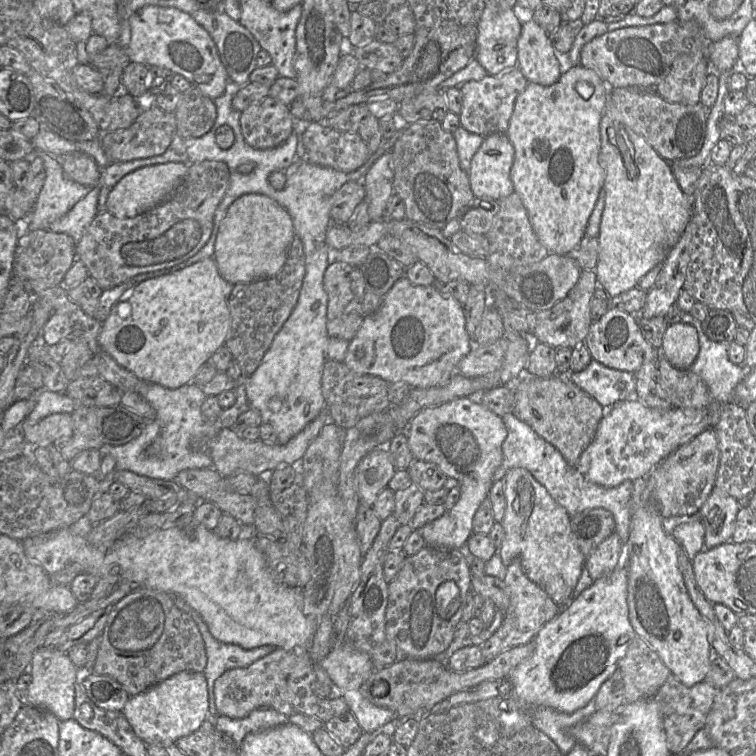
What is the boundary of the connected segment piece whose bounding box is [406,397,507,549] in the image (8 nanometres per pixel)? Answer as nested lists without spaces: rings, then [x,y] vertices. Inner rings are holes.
[[[459,397],[420,410],[409,423],[406,434],[414,459],[436,464],[447,477],[458,481],[460,489],[457,503],[419,532],[426,546],[460,549],[473,533],[474,515],[488,497],[493,475],[502,462],[502,444],[507,437],[505,424],[476,397]]]

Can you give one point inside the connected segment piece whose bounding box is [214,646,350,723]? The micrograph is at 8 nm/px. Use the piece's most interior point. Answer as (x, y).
(282, 680)

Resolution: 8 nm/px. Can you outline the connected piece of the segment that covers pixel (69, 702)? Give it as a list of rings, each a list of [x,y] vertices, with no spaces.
[[[40,647],[35,651],[30,665],[31,683],[26,703],[51,712],[59,721],[72,719],[75,709],[75,684],[78,668],[68,654],[57,648]]]

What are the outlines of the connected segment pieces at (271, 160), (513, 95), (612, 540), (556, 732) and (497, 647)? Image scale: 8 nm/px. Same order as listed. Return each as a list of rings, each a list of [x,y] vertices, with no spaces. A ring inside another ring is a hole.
[[[231,82],[227,84],[224,93],[214,100],[217,116],[211,130],[199,138],[184,139],[186,147],[184,154],[179,154],[168,148],[158,156],[110,163],[102,148],[100,136],[89,141],[70,142],[48,130],[45,125],[40,125],[38,134],[30,141],[35,149],[53,157],[73,153],[90,156],[102,169],[99,183],[103,187],[111,188],[125,175],[145,166],[168,162],[222,161],[226,163],[230,172],[228,187],[215,211],[211,237],[205,246],[191,257],[192,265],[204,258],[214,256],[219,226],[230,205],[242,195],[250,193],[266,195],[287,210],[292,218],[295,234],[299,236],[304,246],[305,276],[297,304],[290,317],[275,335],[271,346],[255,372],[244,377],[249,407],[259,411],[263,423],[269,423],[273,426],[278,437],[277,443],[284,445],[326,409],[326,401],[322,392],[322,375],[327,360],[329,335],[326,327],[328,296],[324,287],[324,275],[332,261],[333,254],[326,240],[327,229],[332,223],[330,217],[331,198],[344,183],[363,179],[373,163],[383,154],[391,151],[408,124],[400,122],[399,115],[397,131],[388,140],[383,140],[377,151],[360,168],[352,172],[337,171],[313,164],[306,159],[296,160],[297,133],[295,131],[285,142],[274,148],[257,149],[250,146],[241,132],[241,112],[232,107],[232,99],[238,88]],[[223,125],[231,127],[234,132],[234,142],[228,149],[222,149],[216,143],[216,130]],[[245,162],[254,163],[254,169],[248,174],[242,174],[238,171],[238,167]],[[275,171],[285,172],[286,184],[282,190],[274,189],[269,183],[269,176]]]
[[[518,66],[506,69],[497,75],[487,75],[481,80],[473,80],[460,86],[462,110],[459,114],[461,126],[467,131],[488,136],[494,133],[506,134],[517,97],[528,84]]]
[[[614,532],[586,558],[585,568],[593,581],[609,574],[617,567],[621,549],[622,542]]]
[[[594,699],[585,707],[567,714],[539,706],[529,709],[529,716],[536,729],[547,735],[560,749],[563,755],[569,753],[576,741],[570,734],[570,729],[586,720],[596,710]]]
[[[514,559],[508,566],[503,579],[508,588],[510,605],[504,613],[503,621],[497,631],[481,647],[485,663],[492,661],[503,651],[522,646],[532,641],[539,630],[553,620],[561,611],[549,595],[536,583],[532,582],[523,571],[519,559]]]

